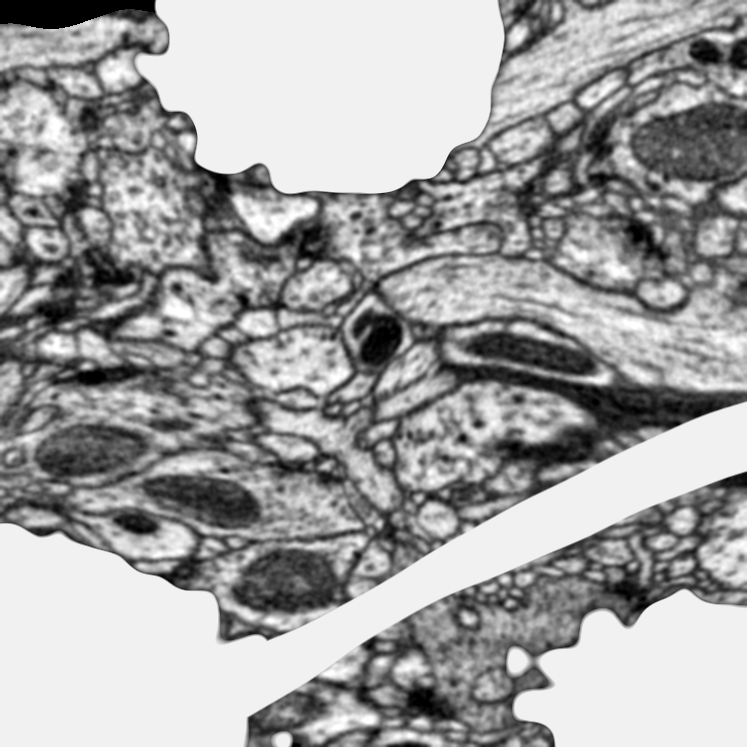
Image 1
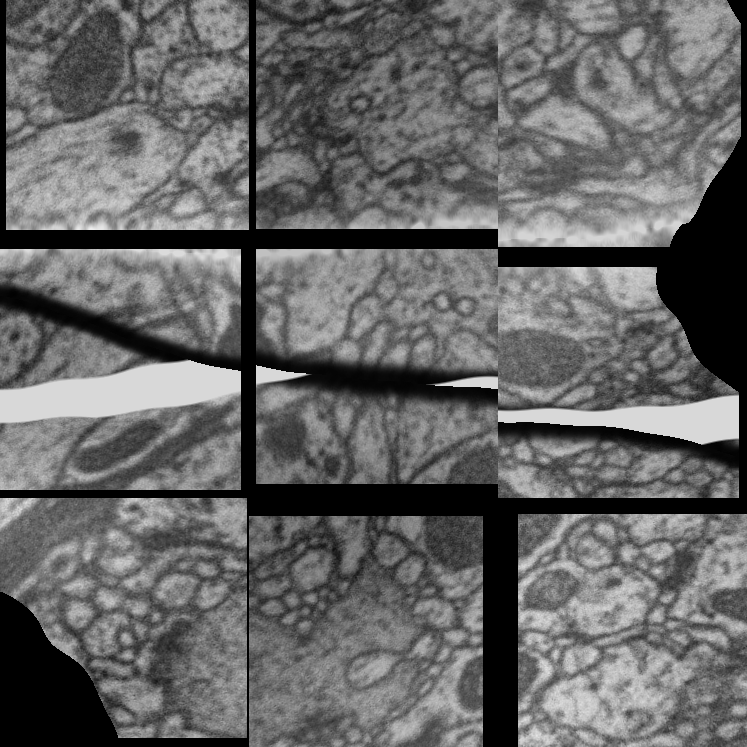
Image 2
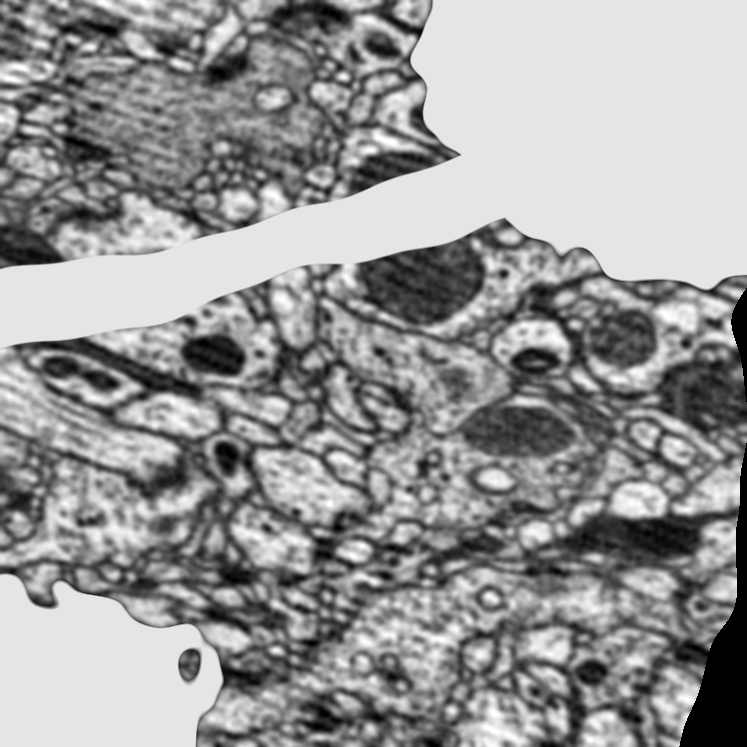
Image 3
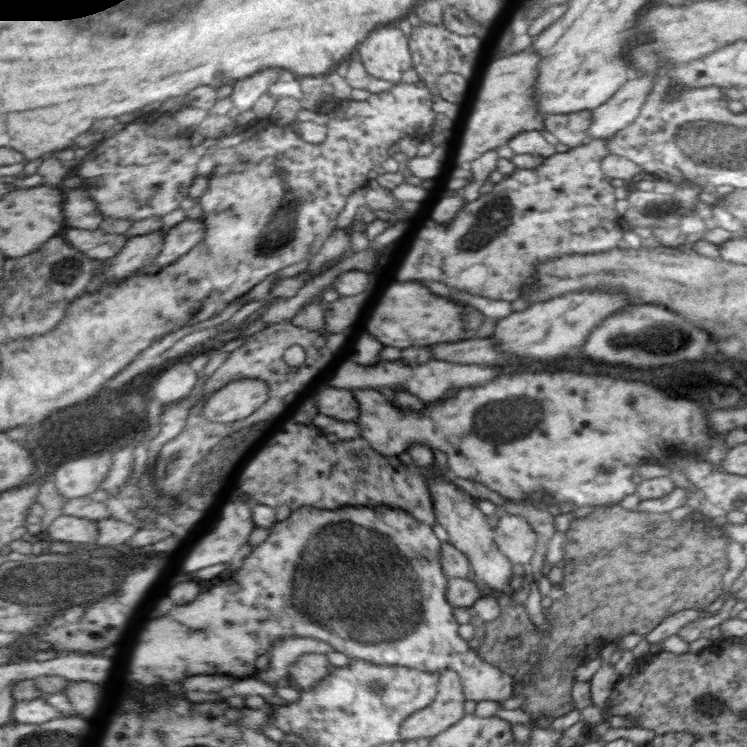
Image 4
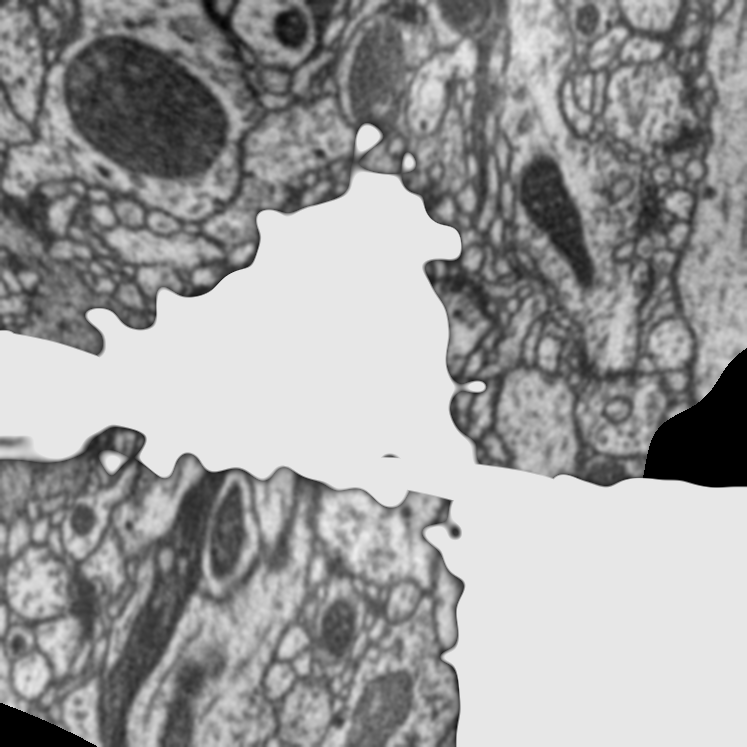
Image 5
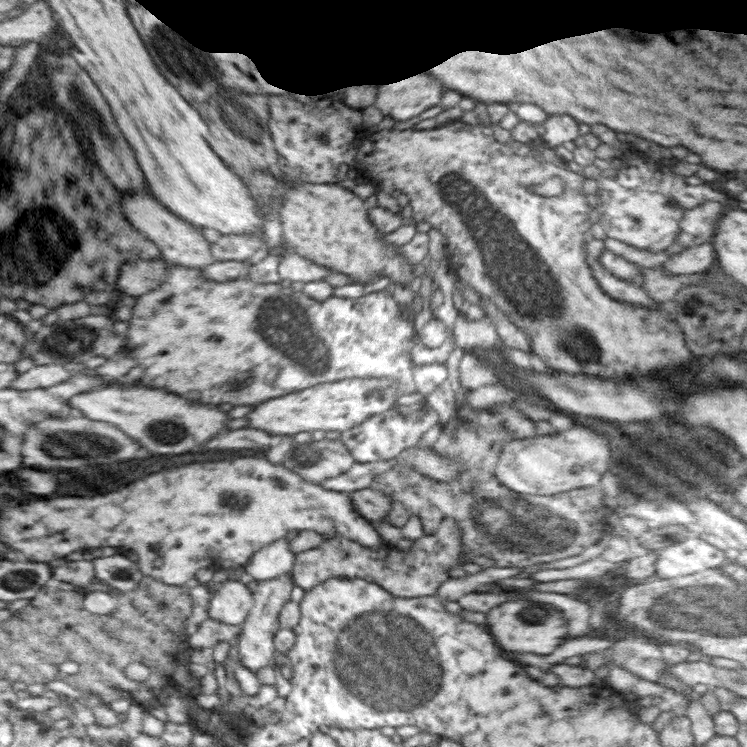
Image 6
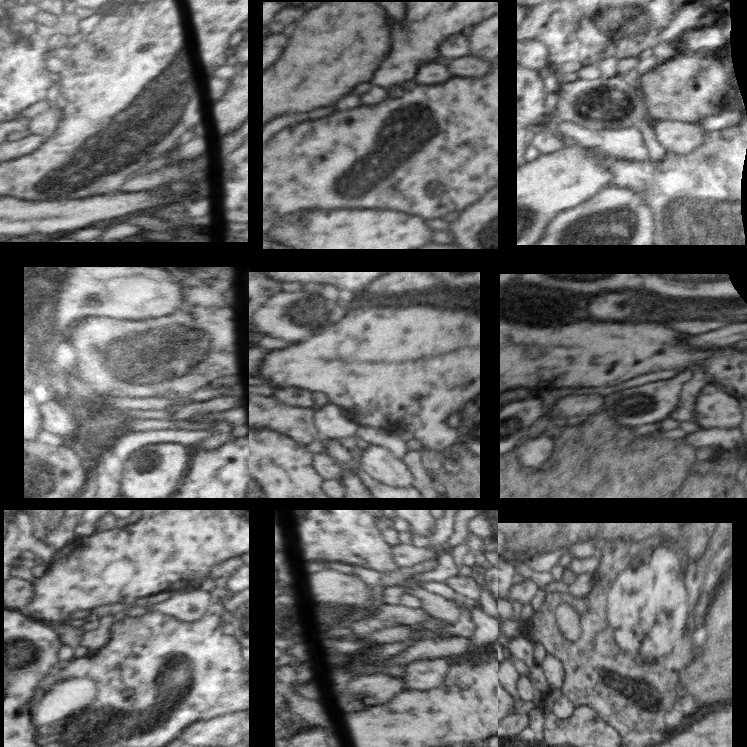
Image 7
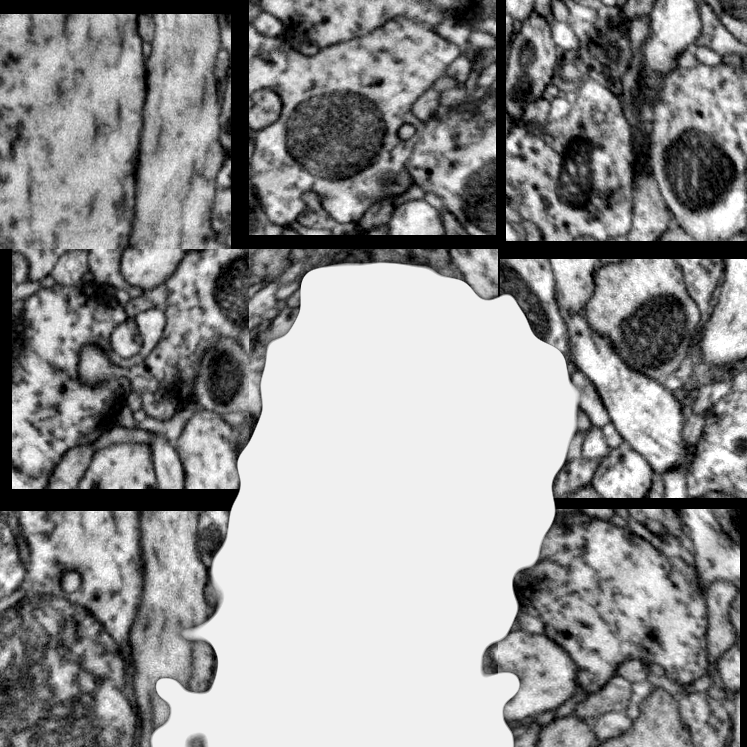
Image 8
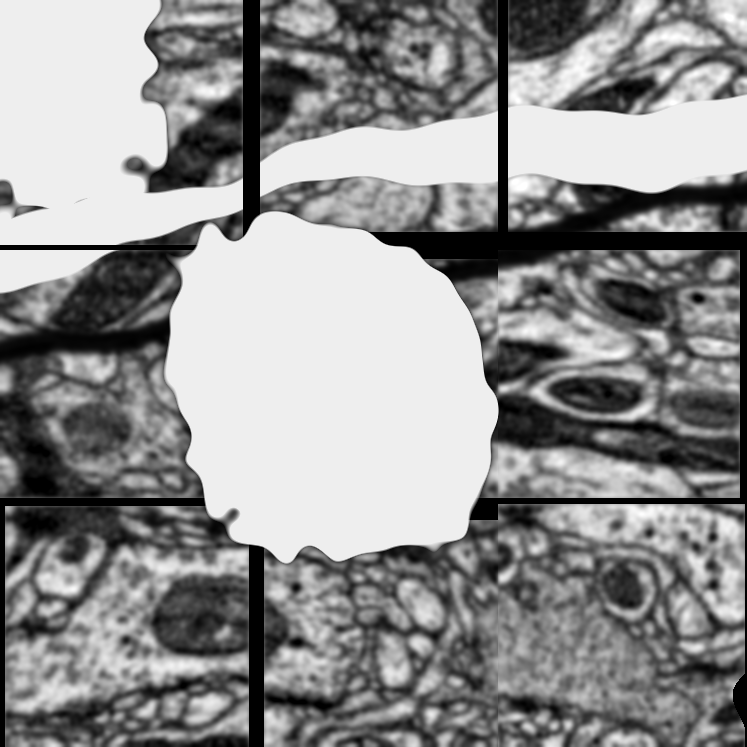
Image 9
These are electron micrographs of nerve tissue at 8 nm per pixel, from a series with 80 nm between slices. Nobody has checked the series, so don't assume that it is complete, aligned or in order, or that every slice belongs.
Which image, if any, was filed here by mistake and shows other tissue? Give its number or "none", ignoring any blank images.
8

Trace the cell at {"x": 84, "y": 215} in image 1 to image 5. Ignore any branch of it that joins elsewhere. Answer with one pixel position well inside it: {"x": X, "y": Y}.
{"x": 580, "y": 121}

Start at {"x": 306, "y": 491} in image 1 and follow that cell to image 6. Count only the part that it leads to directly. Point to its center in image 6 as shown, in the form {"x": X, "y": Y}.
{"x": 417, "y": 572}

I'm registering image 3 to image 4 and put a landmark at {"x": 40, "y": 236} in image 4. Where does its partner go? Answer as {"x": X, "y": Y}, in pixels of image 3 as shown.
{"x": 606, "y": 711}

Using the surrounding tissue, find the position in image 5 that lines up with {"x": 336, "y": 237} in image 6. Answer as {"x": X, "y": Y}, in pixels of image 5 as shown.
{"x": 524, "y": 392}

